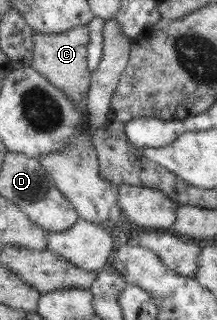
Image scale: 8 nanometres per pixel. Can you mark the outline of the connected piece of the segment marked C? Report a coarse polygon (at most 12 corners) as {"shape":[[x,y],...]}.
{"shape":[[87,25],[33,34],[32,68],[74,103],[89,91]]}

